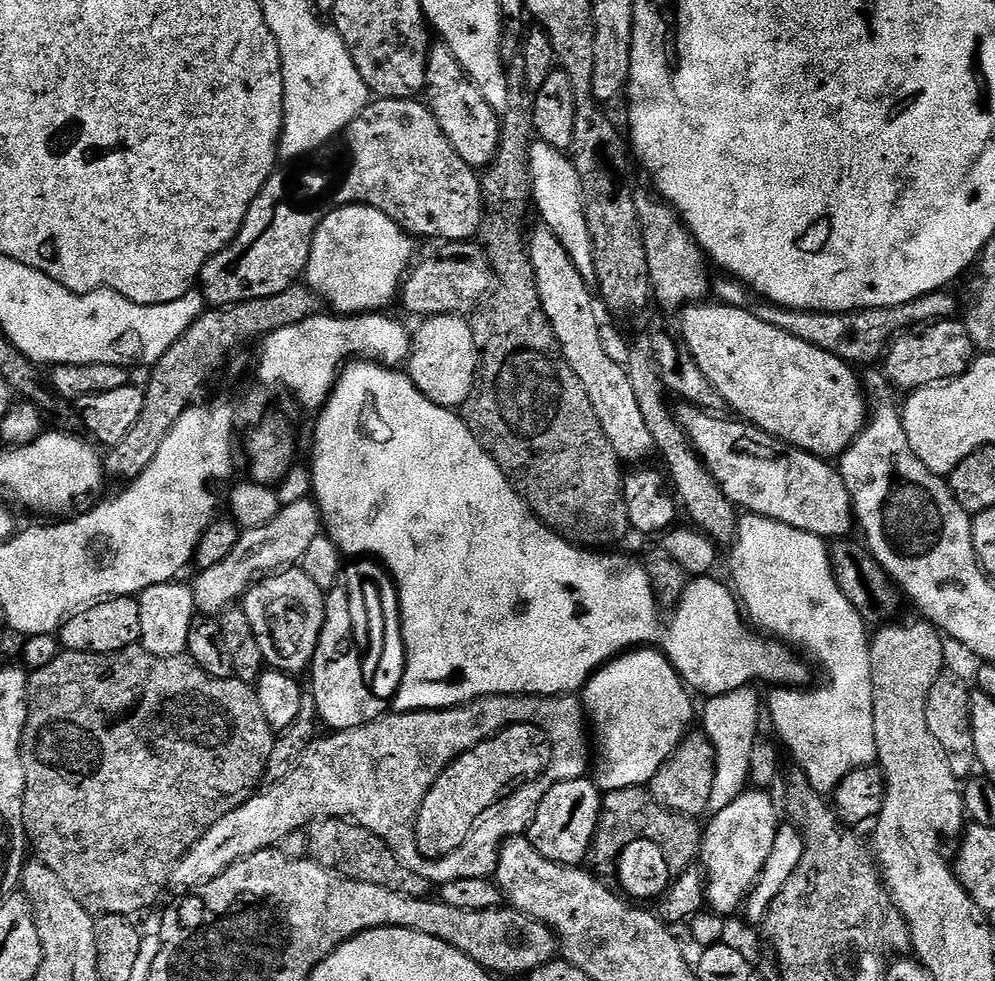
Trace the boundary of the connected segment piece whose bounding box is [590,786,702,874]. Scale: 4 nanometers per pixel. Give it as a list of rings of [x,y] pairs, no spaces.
[[[647,787],[623,788],[607,793],[600,809],[600,824],[596,827],[596,838],[590,849],[590,860],[600,868],[617,867],[620,852],[628,843],[638,839],[649,839],[662,848],[666,863],[672,874],[685,872],[693,867],[701,855],[702,828],[690,816],[679,816],[663,808]]]

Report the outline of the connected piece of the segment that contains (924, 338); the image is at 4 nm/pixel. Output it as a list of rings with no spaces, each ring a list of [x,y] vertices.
[[[949,318],[895,337],[884,353],[882,371],[893,389],[901,388],[904,394],[911,394],[917,388],[961,376],[977,355],[978,349],[965,332],[963,323]]]

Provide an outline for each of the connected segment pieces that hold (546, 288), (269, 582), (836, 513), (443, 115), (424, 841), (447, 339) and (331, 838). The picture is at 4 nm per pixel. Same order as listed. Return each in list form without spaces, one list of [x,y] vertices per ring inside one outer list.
[[[543,222],[537,223],[537,228],[527,233],[526,243],[544,313],[558,338],[566,362],[574,374],[578,374],[582,386],[586,386],[586,394],[590,394],[590,406],[594,406],[594,414],[598,414],[598,422],[602,422],[602,430],[610,446],[614,446],[614,454],[621,462],[647,461],[644,459],[656,452],[654,438],[650,438],[646,418],[642,418],[642,409],[638,407],[634,386],[630,386],[627,367],[614,362],[602,347],[602,320],[596,317],[597,297],[594,292],[592,297],[589,281],[578,274],[578,266],[574,266],[574,262],[570,262],[570,254],[566,254],[566,246],[558,242]]]
[[[298,566],[283,569],[255,584],[248,589],[248,593],[242,597],[242,607],[246,618],[250,618],[250,626],[254,626],[254,638],[258,638],[258,646],[262,646],[262,654],[264,655],[264,663],[269,669],[277,672],[286,672],[289,674],[300,674],[296,672],[307,673],[312,667],[312,659],[318,650],[318,638],[322,634],[322,622],[324,621],[324,597],[325,593],[318,590],[318,586],[314,586],[314,582],[310,582],[310,578],[306,578],[306,574]]]
[[[687,402],[681,403],[675,409],[676,419],[679,420],[680,425],[683,426],[685,434],[688,436],[688,440],[696,448],[696,453],[704,461],[704,465],[710,470],[710,474],[718,482],[718,486],[722,490],[722,494],[726,494],[726,498],[731,504],[736,505],[737,509],[747,510],[754,516],[765,516],[771,520],[782,522],[784,525],[794,526],[795,529],[805,530],[806,533],[820,536],[825,540],[837,540],[847,537],[851,532],[851,528],[855,525],[855,512],[852,506],[852,495],[846,489],[845,480],[841,478],[839,469],[832,467],[829,461],[826,461],[823,457],[813,455],[811,452],[804,452],[800,448],[793,448],[791,445],[785,444],[784,441],[777,440],[775,436],[772,436],[769,432],[764,432],[761,428],[757,428],[754,424],[749,424],[740,418],[731,418],[732,420],[724,420],[728,418],[721,418],[719,415],[704,412],[702,409],[697,408]]]
[[[443,42],[433,43],[428,52],[426,103],[432,109],[438,126],[442,126],[442,134],[450,138],[450,146],[458,150],[460,157],[472,168],[487,169],[500,151],[501,117],[490,106],[490,102],[482,98],[478,86],[474,86],[458,58],[454,58],[452,51]]]
[[[515,724],[504,728],[469,752],[462,753],[450,766],[446,766],[446,770],[442,770],[418,810],[418,850],[431,860],[454,854],[462,842],[470,838],[477,824],[501,803],[499,800],[507,792],[515,793],[533,780],[539,780],[542,773],[551,767],[552,744],[548,741],[548,735],[533,724]]]
[[[463,315],[430,316],[421,324],[424,325],[410,336],[407,374],[430,402],[443,408],[459,409],[470,398],[476,384],[478,353],[472,325]]]
[[[318,820],[307,829],[310,838],[310,856],[323,868],[336,872],[348,880],[370,882],[374,886],[386,886],[386,890],[394,890],[407,896],[429,895],[434,886],[422,874],[414,874],[410,866],[406,866],[370,830],[352,824],[349,820]]]

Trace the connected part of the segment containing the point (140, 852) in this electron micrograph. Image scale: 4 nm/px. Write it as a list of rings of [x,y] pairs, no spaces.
[[[133,646],[124,648],[120,652],[69,652],[61,651],[48,666],[42,666],[35,669],[28,677],[28,721],[24,727],[24,769],[26,770],[26,790],[24,791],[24,831],[27,839],[36,847],[39,863],[45,864],[50,870],[54,870],[54,874],[58,874],[58,878],[66,886],[66,890],[70,890],[72,897],[82,905],[87,912],[91,912],[93,917],[102,916],[126,916],[135,917],[135,912],[140,912],[143,908],[148,908],[160,895],[163,894],[163,884],[169,883],[172,870],[176,863],[179,862],[187,852],[192,849],[201,838],[206,834],[206,830],[210,830],[210,826],[214,826],[214,822],[218,822],[218,818],[226,818],[226,814],[230,814],[238,806],[242,806],[252,797],[252,795],[261,787],[260,780],[265,779],[264,766],[270,758],[270,750],[274,750],[274,742],[277,733],[272,731],[270,722],[266,722],[266,718],[262,714],[262,706],[258,706],[258,698],[256,697],[256,689],[253,685],[242,682],[238,679],[223,680],[222,678],[214,678],[210,674],[206,674],[206,670],[202,670],[202,666],[198,666],[198,662],[194,662],[186,654],[182,656],[155,656],[145,650],[143,646]]]

